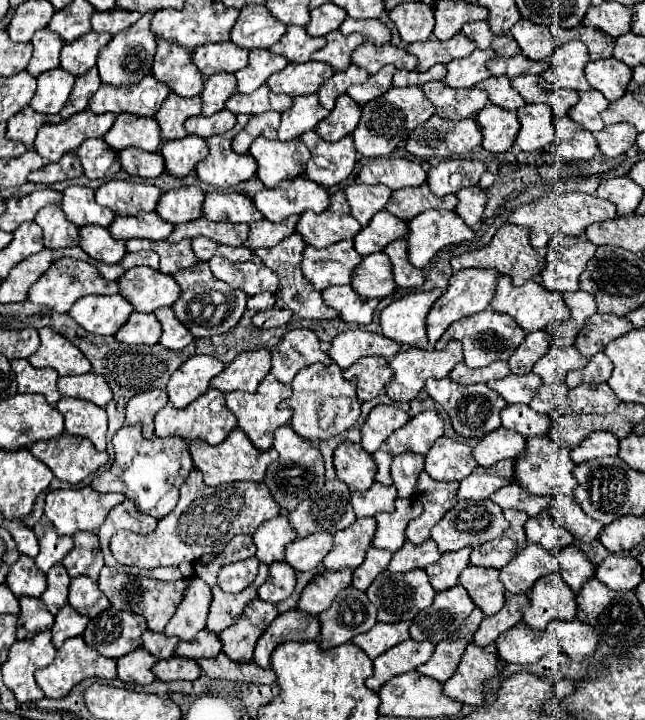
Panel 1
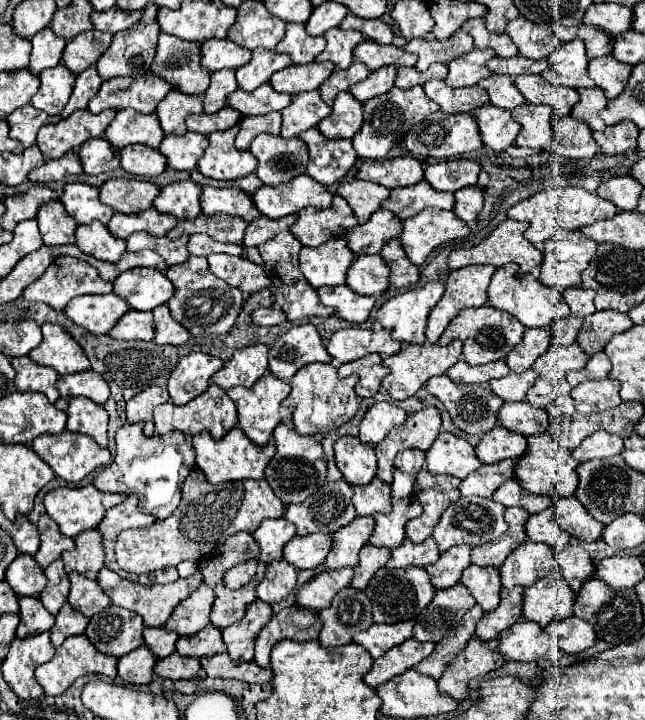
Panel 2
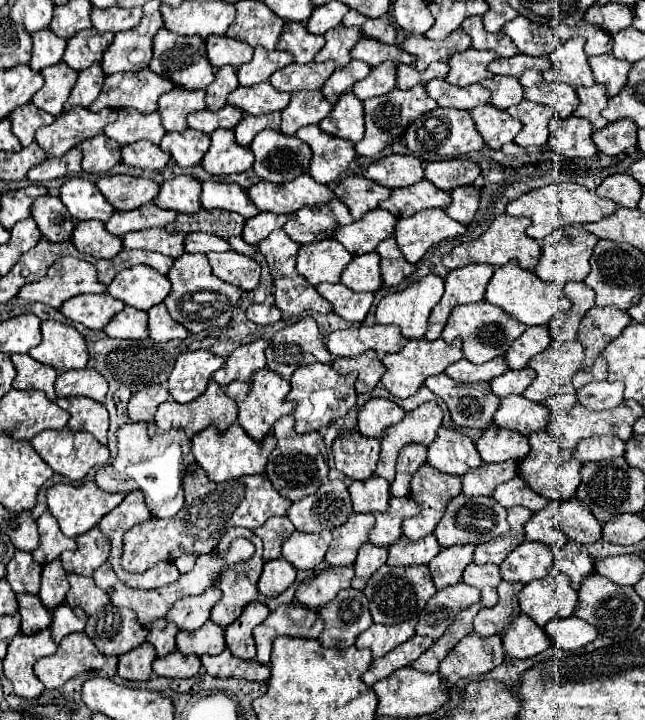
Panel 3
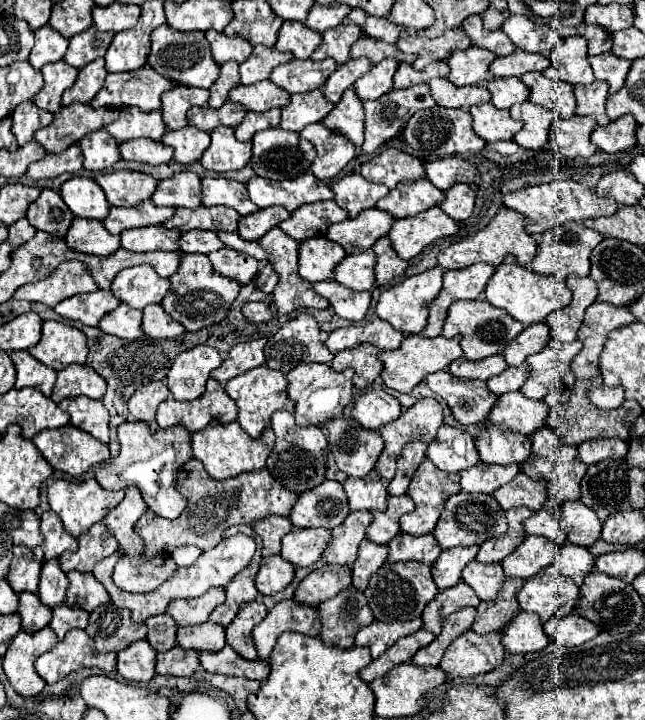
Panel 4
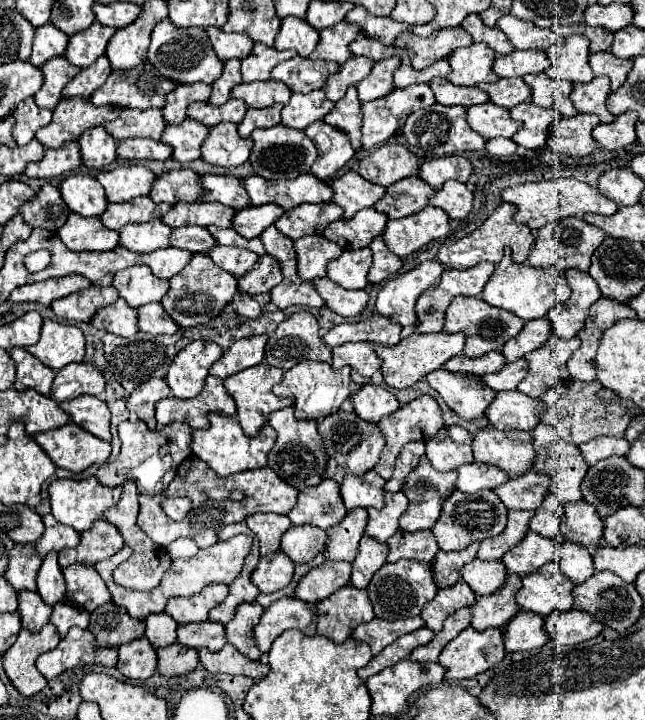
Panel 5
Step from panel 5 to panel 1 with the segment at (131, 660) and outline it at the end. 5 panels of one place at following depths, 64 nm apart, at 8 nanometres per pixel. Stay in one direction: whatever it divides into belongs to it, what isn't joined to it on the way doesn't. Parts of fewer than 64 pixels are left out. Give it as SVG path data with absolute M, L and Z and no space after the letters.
M136 648L134 652L118 658L118 678L126 686L148 686L156 680L152 674L152 666L156 662L158 660L144 648Z

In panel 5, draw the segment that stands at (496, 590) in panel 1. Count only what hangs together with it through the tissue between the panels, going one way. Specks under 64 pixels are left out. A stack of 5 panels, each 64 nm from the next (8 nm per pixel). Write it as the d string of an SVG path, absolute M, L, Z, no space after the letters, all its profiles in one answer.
M472 560L464 564L462 568L462 578L464 582L478 594L494 594L506 580L508 572L500 560L494 562L484 562L484 560Z

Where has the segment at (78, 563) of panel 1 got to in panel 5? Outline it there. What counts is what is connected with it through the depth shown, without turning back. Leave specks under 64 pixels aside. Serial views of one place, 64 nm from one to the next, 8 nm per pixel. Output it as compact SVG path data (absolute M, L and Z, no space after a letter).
M102 518L96 520L92 530L80 534L80 544L76 548L60 550L58 562L60 568L66 568L74 562L96 564L100 560L114 556L118 550L122 550L122 546L124 546L124 538L118 536L118 528L114 528L114 524L108 524L108 520Z

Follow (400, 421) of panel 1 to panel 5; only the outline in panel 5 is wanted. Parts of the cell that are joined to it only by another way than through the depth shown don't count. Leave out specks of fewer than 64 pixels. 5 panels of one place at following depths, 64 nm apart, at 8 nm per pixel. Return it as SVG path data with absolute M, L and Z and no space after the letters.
M370 382L352 392L350 402L354 406L354 412L368 422L380 422L384 416L396 412L396 408L400 406L392 392Z

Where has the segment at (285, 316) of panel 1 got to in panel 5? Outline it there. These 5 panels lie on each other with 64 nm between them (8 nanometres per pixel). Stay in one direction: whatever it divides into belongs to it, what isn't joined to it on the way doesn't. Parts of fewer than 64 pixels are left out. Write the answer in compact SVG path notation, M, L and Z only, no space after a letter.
M238 294L234 296L230 302L228 302L236 314L244 316L244 318L258 318L262 314L260 310L260 304L252 298L252 296L246 296L246 294Z

